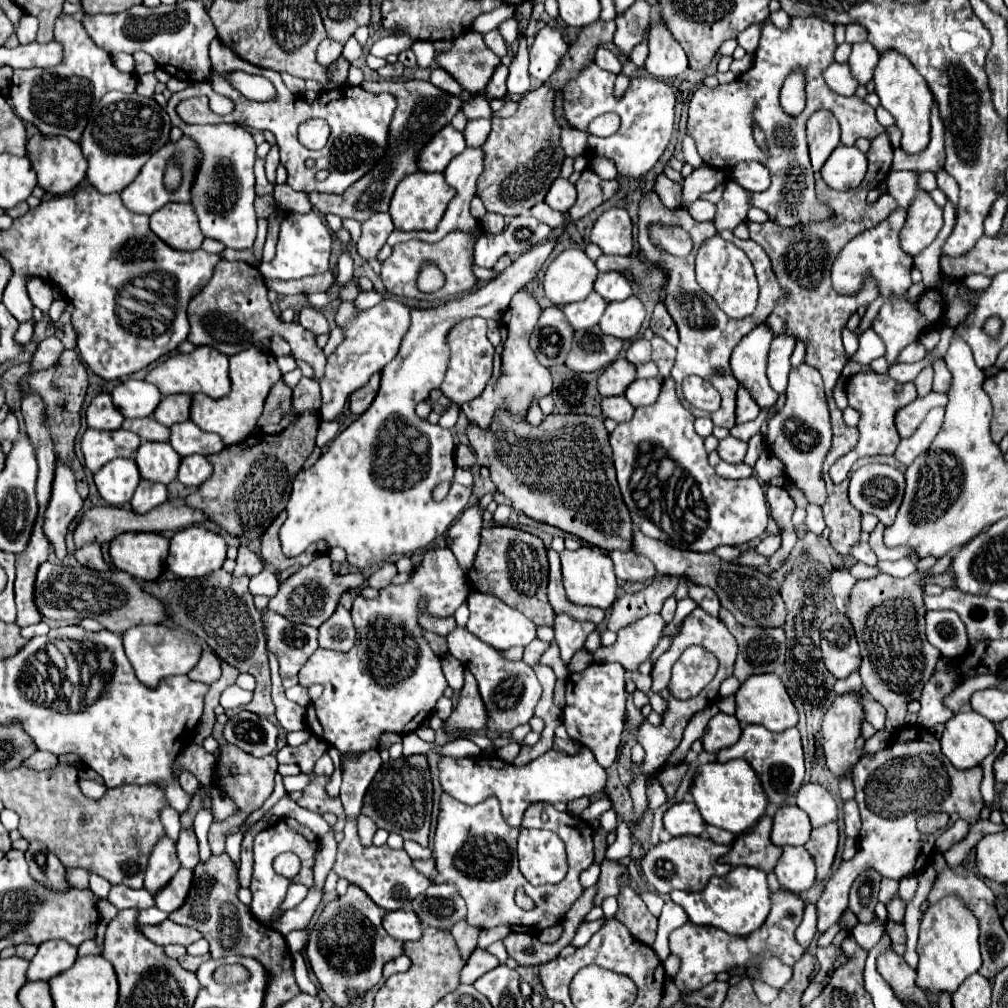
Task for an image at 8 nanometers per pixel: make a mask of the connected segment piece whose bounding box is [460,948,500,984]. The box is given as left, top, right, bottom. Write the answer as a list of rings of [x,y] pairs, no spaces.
[[[476,948],[472,952],[472,956],[468,958],[468,962],[464,964],[462,968],[462,976],[460,976],[460,982],[462,984],[474,984],[482,974],[494,970],[496,966],[500,966],[500,960],[492,954],[488,954],[486,950],[482,948]]]

